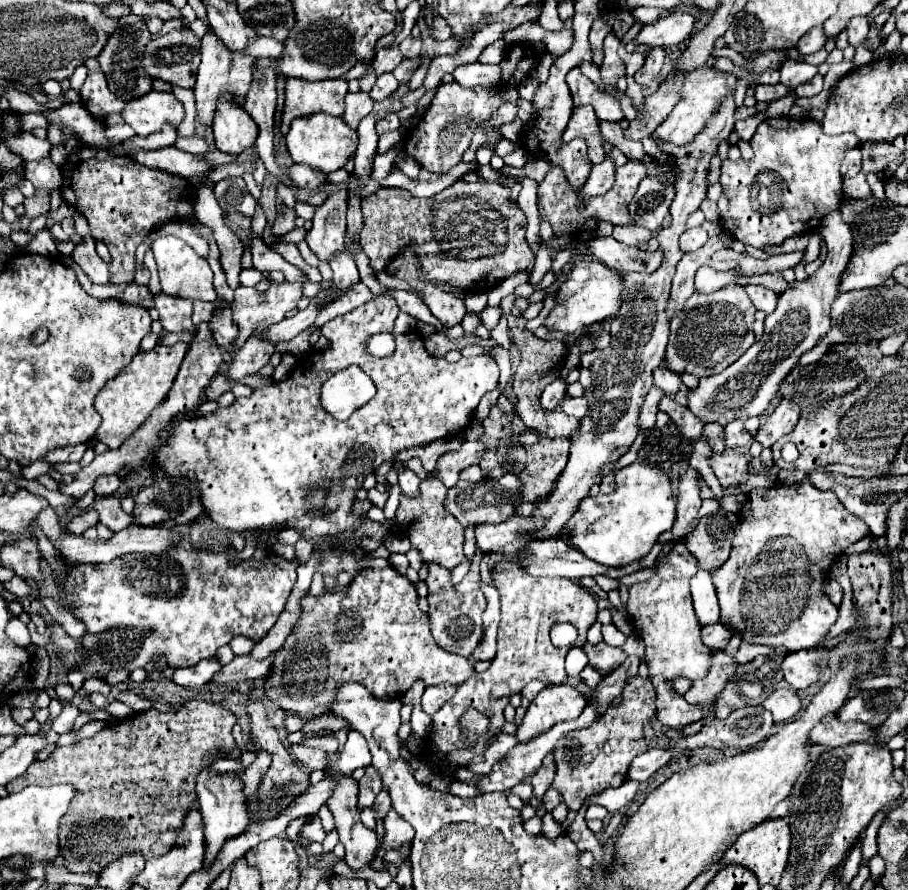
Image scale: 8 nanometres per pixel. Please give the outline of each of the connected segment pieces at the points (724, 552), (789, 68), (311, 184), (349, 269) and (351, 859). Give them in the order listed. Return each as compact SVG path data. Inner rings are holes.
M723 509L699 519L697 527L685 539L685 545L697 559L699 569L715 573L727 561L737 521L739 519L733 513Z
M789 59L781 65L781 83L789 89L795 89L801 83L807 83L813 75L817 75L817 71L811 71L807 63L797 63Z
M293 163L287 169L287 175L289 175L291 183L301 189L319 189L319 187L323 187L323 183L327 183L327 175L323 171L309 167L309 165L295 165Z
M347 249L343 251L343 255L337 255L331 261L331 269L333 269L335 289L349 289L351 285L359 283L359 271L353 261L353 253L349 253Z
M343 775L335 779L333 793L327 799L327 807L335 817L335 829L347 851L345 863L351 869L371 865L377 847L375 831L367 829L359 819L357 795L359 795L357 779Z

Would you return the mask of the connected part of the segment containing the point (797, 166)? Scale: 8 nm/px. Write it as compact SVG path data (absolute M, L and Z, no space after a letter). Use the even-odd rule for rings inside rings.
M767 119L763 121L753 139L749 141L755 149L755 157L751 161L723 161L721 167L721 185L723 193L729 199L729 211L721 217L721 229L727 231L733 239L751 247L773 247L781 245L785 239L801 233L815 233L821 219L831 211L839 209L839 201L843 199L841 191L841 161L845 159L845 151L851 145L859 145L859 139L853 133L843 135L825 135L821 123L813 119Z

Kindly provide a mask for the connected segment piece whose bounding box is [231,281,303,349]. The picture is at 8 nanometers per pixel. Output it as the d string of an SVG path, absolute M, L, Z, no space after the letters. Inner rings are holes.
M271 281L271 287L267 293L257 293L253 287L239 287L235 289L235 299L231 303L231 311L233 311L233 319L235 323L239 325L239 333L237 333L237 339L235 339L235 349L241 349L243 343L257 331L257 329L267 329L269 325L273 323L279 323L281 319L285 319L285 313L295 309L299 299L303 297L301 295L301 281L299 283L277 283L277 281Z

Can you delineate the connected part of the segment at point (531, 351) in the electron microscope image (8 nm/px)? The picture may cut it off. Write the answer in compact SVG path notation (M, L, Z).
M509 327L509 337L513 341L513 345L521 351L521 365L517 369L517 375L513 375L513 393L517 397L517 405L515 409L519 411L519 417L523 417L523 423L527 423L527 427L539 431L539 435L543 437L571 437L575 433L575 427L579 425L577 419L571 419L563 413L547 413L543 407L541 407L541 393L543 389L553 383L561 369L563 369L563 363L565 363L565 355L567 355L567 347L563 341L547 341L547 339L537 339L535 335L531 335L529 331L525 329L519 329L519 327Z

